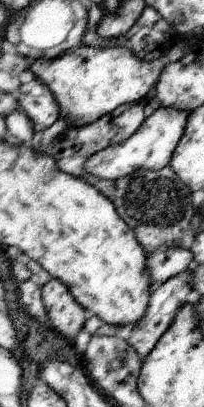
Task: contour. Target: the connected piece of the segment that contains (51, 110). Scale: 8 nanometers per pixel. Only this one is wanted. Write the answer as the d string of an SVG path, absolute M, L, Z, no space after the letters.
M32 79L30 83L22 85L20 95L20 111L26 113L28 119L34 123L34 133L48 129L60 119L60 107L42 81Z

